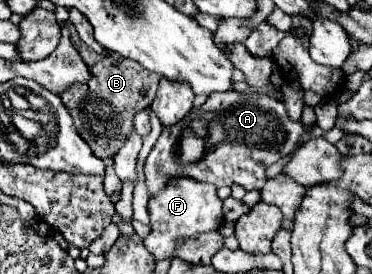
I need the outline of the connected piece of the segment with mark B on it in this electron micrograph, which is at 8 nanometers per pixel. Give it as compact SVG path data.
M108 53L102 61L92 65L90 71L92 79L84 83L74 83L72 87L68 87L68 91L60 93L60 99L72 113L78 133L90 145L92 153L98 159L110 159L116 155L126 135L132 133L134 113L148 107L154 101L160 75L116 53Z

